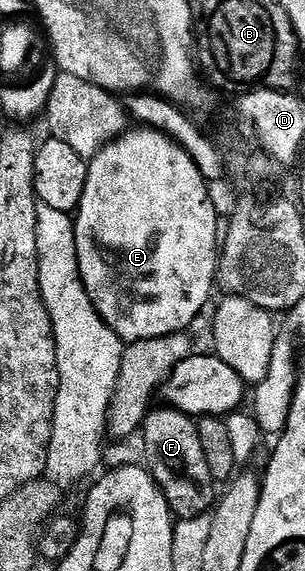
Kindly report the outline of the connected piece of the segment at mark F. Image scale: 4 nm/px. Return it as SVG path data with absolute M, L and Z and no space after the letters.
M170 407L152 408L143 420L142 437L143 453L147 456L145 468L154 479L155 486L165 495L172 514L176 518L199 517L203 512L206 514L216 497L211 490L211 472L209 463L205 463L205 451L201 448L196 418Z

